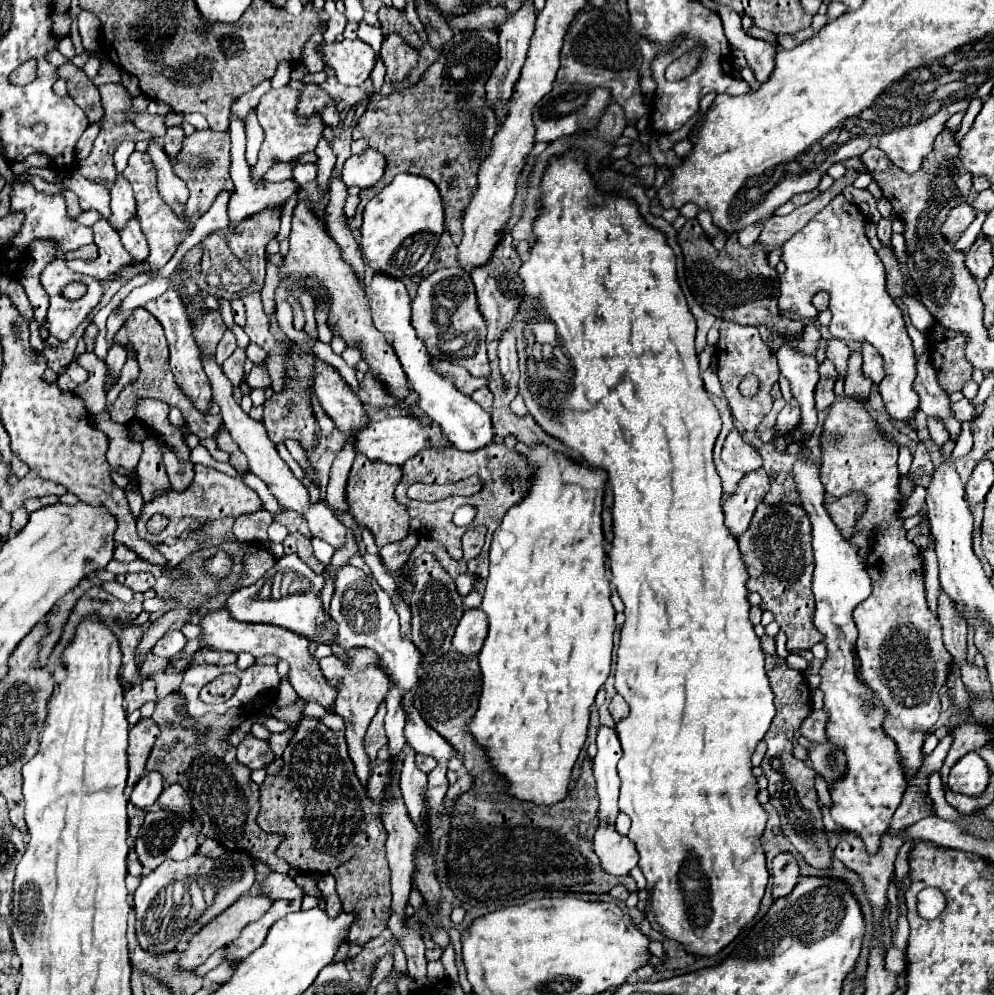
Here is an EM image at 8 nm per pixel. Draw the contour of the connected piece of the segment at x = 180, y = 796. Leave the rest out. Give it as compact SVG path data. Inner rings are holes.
M171 785L167 787L161 797L159 797L159 807L161 809L167 809L167 811L173 811L175 815L183 817L183 819L191 819L191 803L189 803L189 795L183 791L183 787L179 785Z

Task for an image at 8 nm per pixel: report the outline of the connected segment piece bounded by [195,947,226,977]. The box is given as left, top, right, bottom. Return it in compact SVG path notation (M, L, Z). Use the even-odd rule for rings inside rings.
M223 947L215 951L202 965L199 965L199 967L195 969L195 975L197 975L197 977L203 977L203 975L221 964L225 957L225 949L226 948Z

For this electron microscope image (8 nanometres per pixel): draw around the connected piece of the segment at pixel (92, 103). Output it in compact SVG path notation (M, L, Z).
M65 63L59 67L59 77L67 81L67 93L85 111L89 125L97 123L103 115L103 107L99 103L99 91L85 75L85 71L71 63Z

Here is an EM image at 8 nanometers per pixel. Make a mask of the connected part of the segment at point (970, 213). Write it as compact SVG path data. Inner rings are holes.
M961 203L959 207L951 209L951 213L947 215L947 219L939 231L945 237L945 241L949 241L953 245L963 235L963 231L971 225L973 219L975 219L975 209L967 203Z

